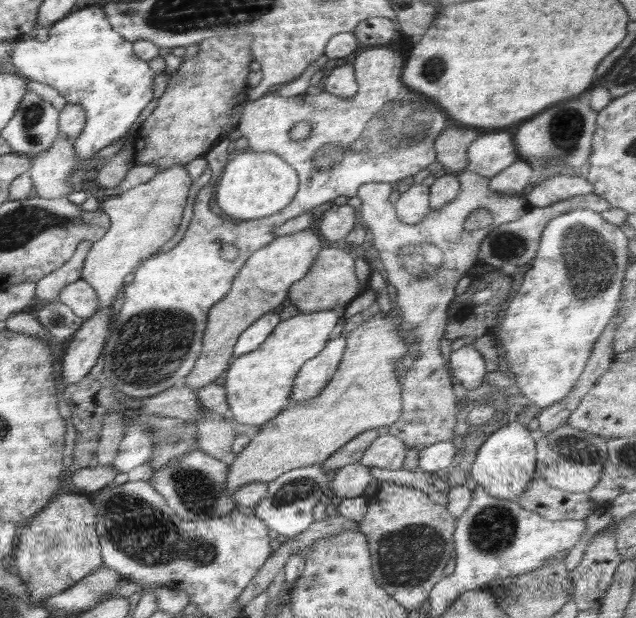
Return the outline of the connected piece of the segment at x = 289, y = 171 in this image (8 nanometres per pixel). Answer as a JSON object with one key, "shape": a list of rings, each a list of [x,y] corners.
{"shape":[[[250,148],[245,150],[240,150],[240,153],[234,157],[234,159],[227,162],[226,167],[224,167],[222,175],[219,177],[218,183],[215,185],[215,203],[220,207],[224,216],[227,215],[233,217],[234,220],[258,220],[261,218],[266,218],[272,216],[276,213],[279,213],[281,210],[284,210],[284,207],[288,206],[292,201],[293,197],[296,195],[299,186],[299,179],[296,173],[296,170],[286,161],[284,161],[279,155],[276,155],[274,152],[263,151],[260,153],[257,150],[252,150]]]}

